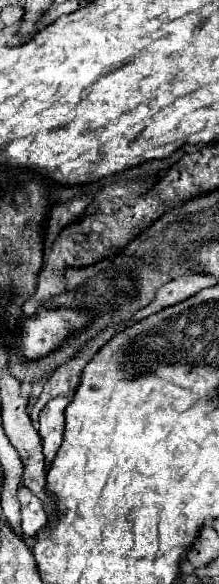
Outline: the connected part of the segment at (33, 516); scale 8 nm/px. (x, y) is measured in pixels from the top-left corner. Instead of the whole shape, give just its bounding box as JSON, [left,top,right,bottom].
[17,485,47,535]

